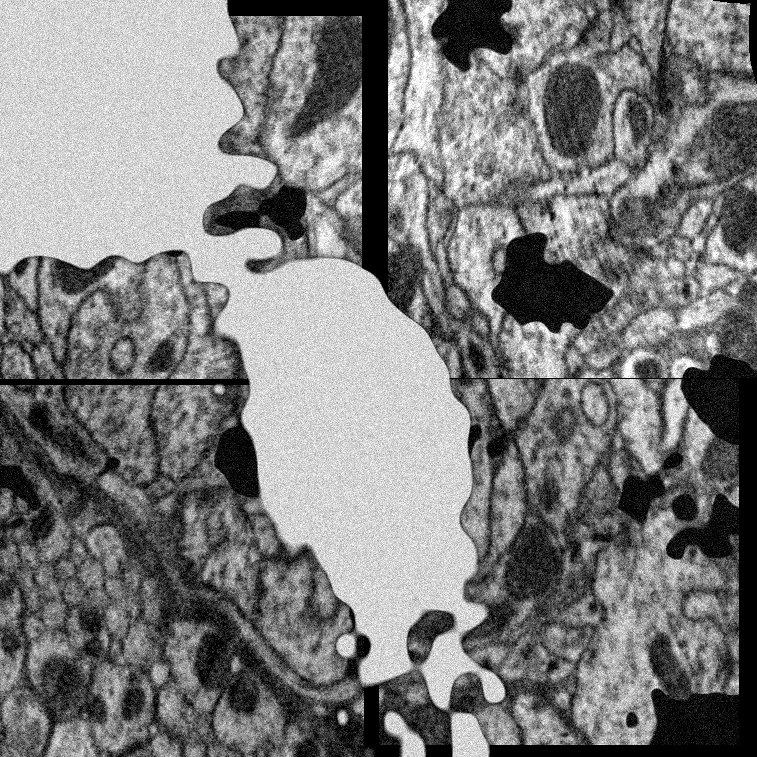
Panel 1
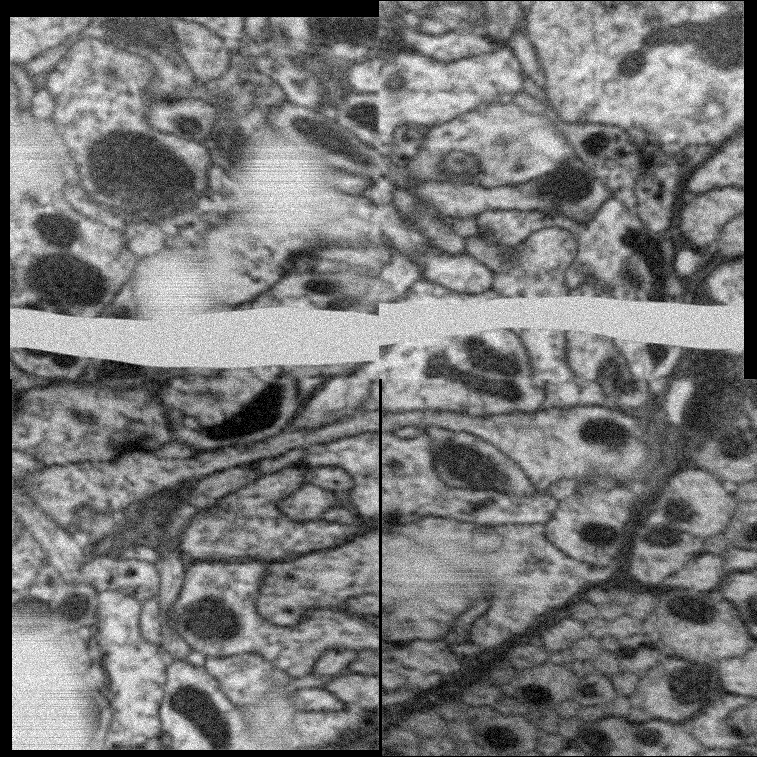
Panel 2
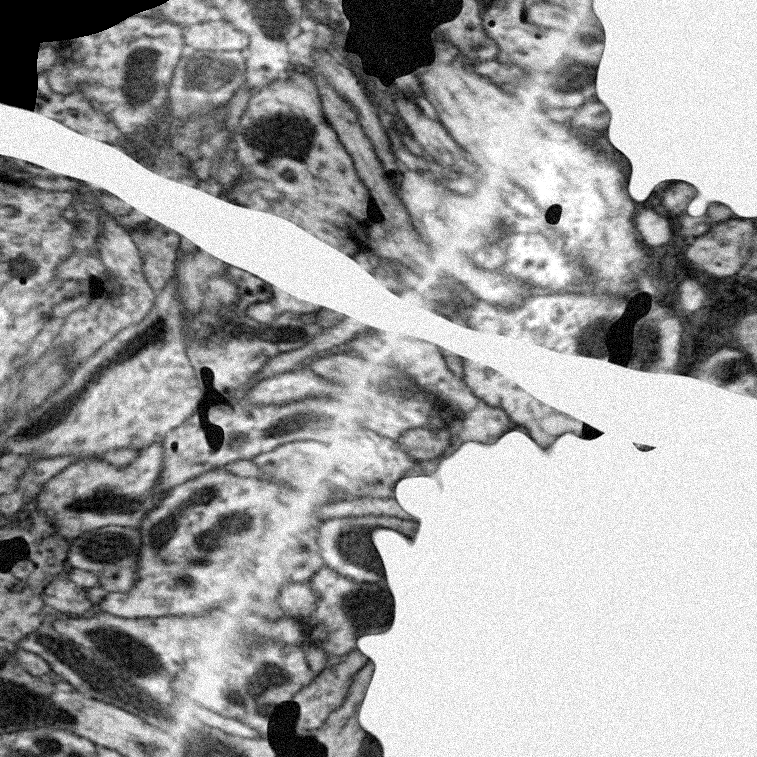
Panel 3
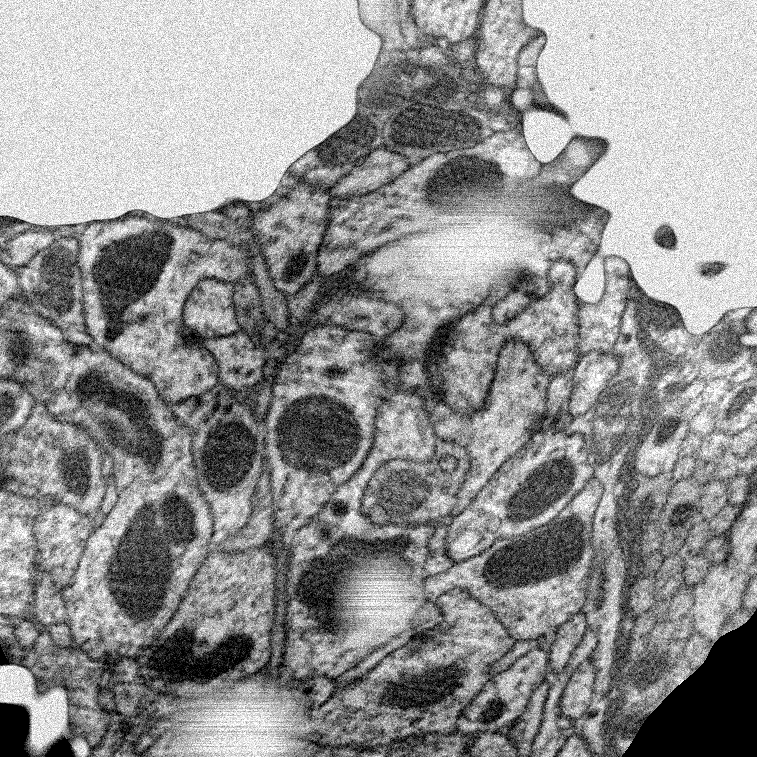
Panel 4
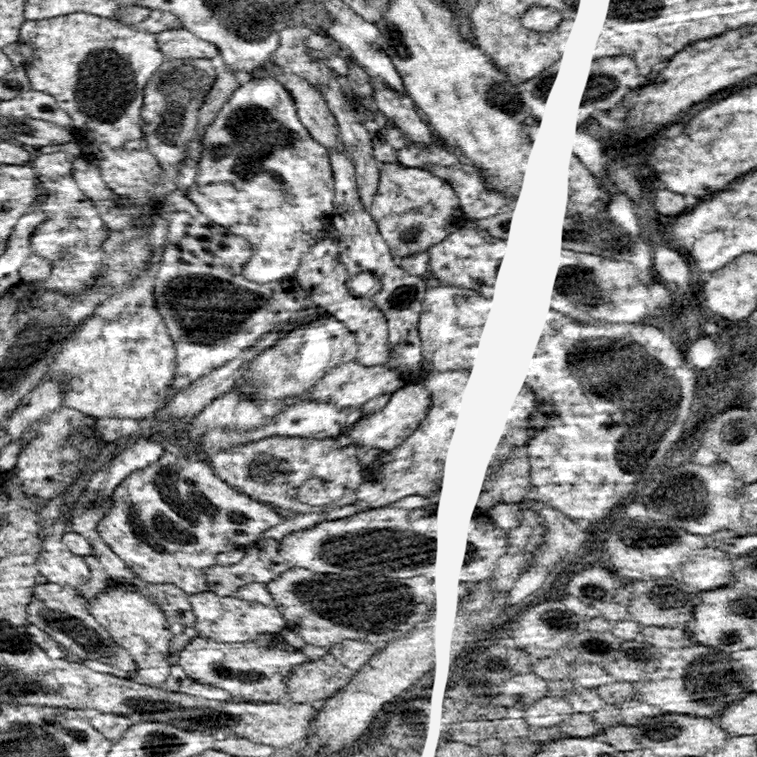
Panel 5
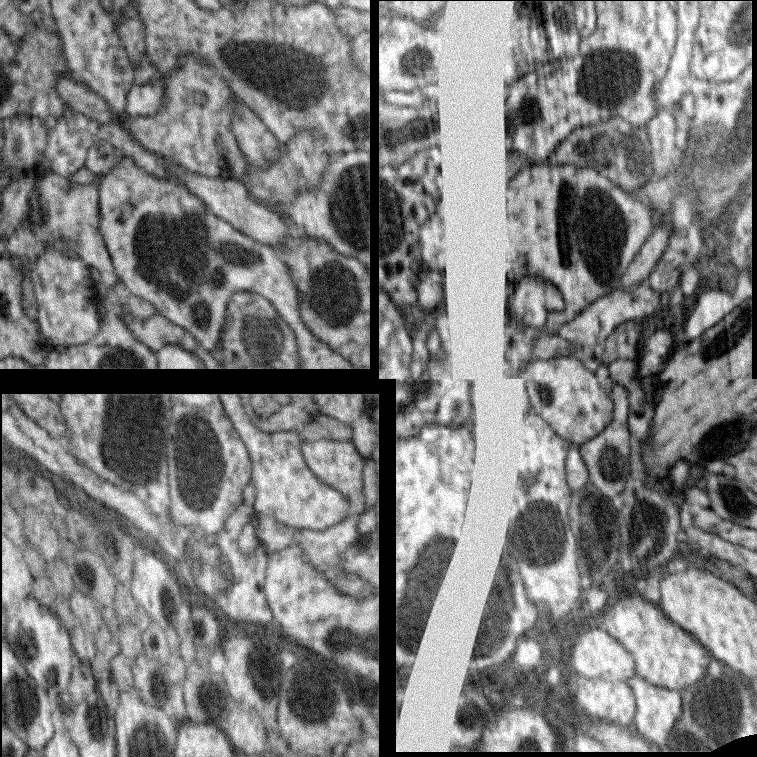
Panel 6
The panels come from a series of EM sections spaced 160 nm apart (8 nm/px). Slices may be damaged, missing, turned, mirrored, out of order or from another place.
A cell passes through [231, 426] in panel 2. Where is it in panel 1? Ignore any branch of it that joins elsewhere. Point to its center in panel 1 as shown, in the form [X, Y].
[400, 198]

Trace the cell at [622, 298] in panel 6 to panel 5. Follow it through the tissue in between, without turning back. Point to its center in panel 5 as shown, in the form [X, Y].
[360, 244]

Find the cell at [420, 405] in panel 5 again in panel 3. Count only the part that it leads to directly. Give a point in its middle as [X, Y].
[426, 444]

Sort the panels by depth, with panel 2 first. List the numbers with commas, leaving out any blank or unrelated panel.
2, 1, 4, 6, 5, 3

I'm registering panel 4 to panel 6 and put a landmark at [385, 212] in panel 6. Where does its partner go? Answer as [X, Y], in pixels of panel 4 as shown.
[211, 435]

